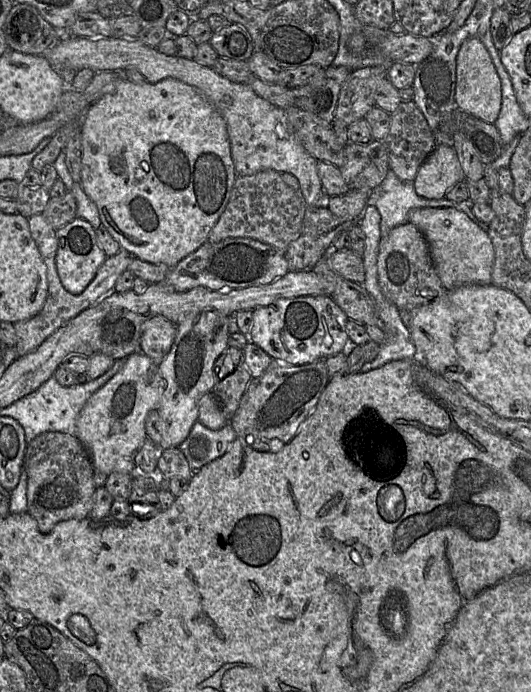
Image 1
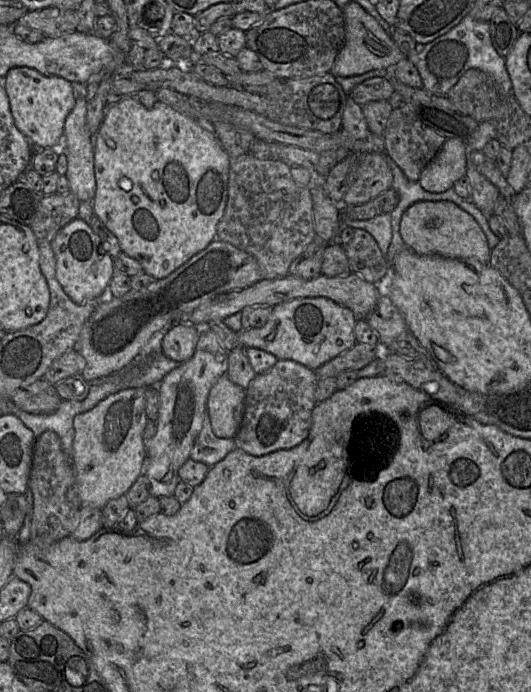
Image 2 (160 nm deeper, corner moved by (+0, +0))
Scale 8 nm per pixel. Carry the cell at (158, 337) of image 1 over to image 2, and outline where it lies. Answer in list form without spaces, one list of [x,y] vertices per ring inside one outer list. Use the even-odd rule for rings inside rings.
[[[190,324],[174,325],[162,339],[161,352],[178,363],[189,360],[195,352],[200,329]]]

